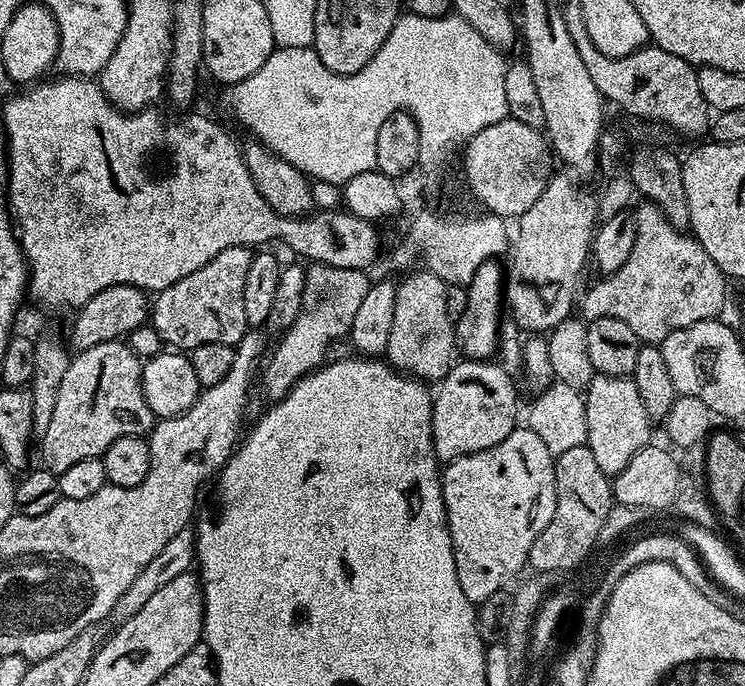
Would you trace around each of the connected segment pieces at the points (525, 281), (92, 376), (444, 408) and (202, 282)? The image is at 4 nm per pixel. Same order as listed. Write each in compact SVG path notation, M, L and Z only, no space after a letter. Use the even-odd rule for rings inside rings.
M553 175L534 206L518 217L520 229L515 229L510 244L512 265L506 268L506 308L512 311L516 327L528 334L547 334L573 315L578 304L576 287L598 227L597 197L579 188L571 175L563 175Z
M123 339L104 341L73 355L72 364L66 370L66 378L62 378L62 387L58 390L58 403L54 405L50 426L38 440L38 456L40 452L44 459L41 460L43 467L59 474L62 470L75 466L77 462L82 462L82 458L103 457L110 442L118 442L118 438L147 437L154 427L154 417L150 406L146 404L146 394L143 393L143 369L141 357Z
M464 358L453 363L444 379L439 381L437 388L440 389L435 389L432 401L432 437L437 461L457 460L466 454L478 454L478 450L490 450L490 446L498 446L498 442L502 442L502 438L506 438L517 427L516 388L508 375L509 369L503 363L493 362L491 359Z
M243 246L222 250L202 270L194 270L194 274L186 274L186 278L155 293L150 304L150 323L169 349L191 350L206 346L206 342L235 346L250 331L242 294L246 291L246 273L253 255L252 248Z

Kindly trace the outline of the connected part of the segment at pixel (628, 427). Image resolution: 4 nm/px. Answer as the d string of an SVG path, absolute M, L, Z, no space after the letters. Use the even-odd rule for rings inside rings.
M593 375L584 402L590 454L594 454L599 468L609 478L615 478L626 468L626 462L638 454L638 450L648 447L653 439L654 421L646 414L646 405L642 402L642 394L638 394L638 386L626 376Z

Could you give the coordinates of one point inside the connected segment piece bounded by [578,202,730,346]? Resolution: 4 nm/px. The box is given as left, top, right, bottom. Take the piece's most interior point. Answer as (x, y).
(669, 283)

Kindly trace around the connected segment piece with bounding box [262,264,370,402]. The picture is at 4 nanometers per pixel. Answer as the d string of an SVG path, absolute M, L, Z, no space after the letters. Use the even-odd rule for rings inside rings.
M312 264L306 274L306 291L304 292L304 309L300 311L300 317L290 326L287 332L283 333L280 345L276 348L276 353L267 357L262 368L262 380L264 376L264 388L268 391L268 400L275 402L283 400L285 394L295 386L303 376L310 372L315 372L317 368L325 363L324 355L328 352L328 347L335 340L344 340L350 330L350 322L354 322L354 313L362 303L362 297L366 295L370 283L367 271L358 268L330 268L326 264Z

